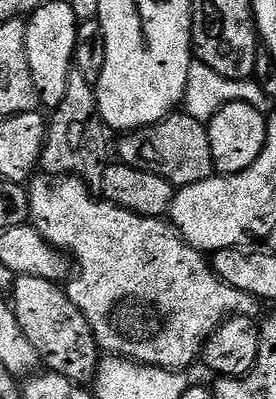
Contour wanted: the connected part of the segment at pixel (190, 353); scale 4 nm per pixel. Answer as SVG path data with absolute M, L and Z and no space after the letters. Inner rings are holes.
M38 176L29 183L28 193L29 221L38 235L54 249L74 254L78 261L79 278L71 277L65 292L88 320L99 351L141 362L143 366L186 372L194 361L197 363L201 359L206 342L226 319L257 315L259 303L256 299L224 284L211 259L188 245L169 221L145 218L111 202L94 199L90 195L93 194L91 187L80 178L66 176L51 181L49 177Z

